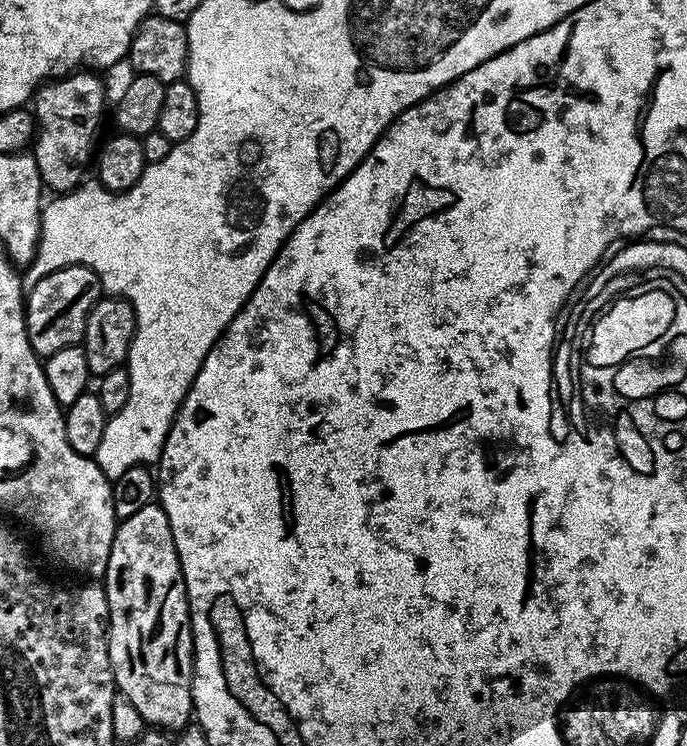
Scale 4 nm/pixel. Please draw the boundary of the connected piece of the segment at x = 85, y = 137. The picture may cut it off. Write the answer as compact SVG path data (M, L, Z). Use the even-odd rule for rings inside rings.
M92 70L69 72L40 85L30 101L30 111L36 117L34 155L40 181L49 193L72 192L85 183L84 171L91 160L93 163L96 135L104 116L104 84L96 76Z

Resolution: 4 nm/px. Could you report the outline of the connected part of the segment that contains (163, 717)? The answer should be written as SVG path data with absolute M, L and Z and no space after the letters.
M153 502L142 506L142 510L137 510L130 514L130 518L119 521L116 525L116 537L110 550L108 565L102 577L104 593L108 599L108 653L110 654L110 666L116 679L116 687L119 695L124 696L132 703L132 708L145 720L145 725L159 726L161 729L179 730L187 728L194 716L192 706L192 617L188 615L188 590L184 587L184 575L180 569L180 559L174 546L174 534L170 530L168 515L159 503Z

